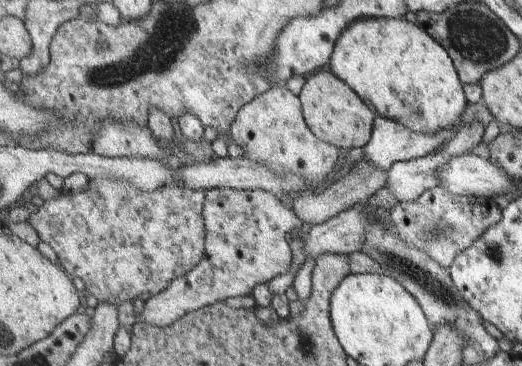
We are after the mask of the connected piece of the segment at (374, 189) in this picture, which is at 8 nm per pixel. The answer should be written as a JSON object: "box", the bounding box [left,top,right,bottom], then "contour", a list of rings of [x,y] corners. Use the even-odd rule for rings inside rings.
{"box":[293,158,388,225],"contour":[[[366,158],[360,159],[343,178],[334,181],[328,188],[293,196],[293,210],[300,221],[320,225],[348,208],[370,200],[372,196],[386,187],[386,182],[388,182],[388,171],[380,170]]]}

